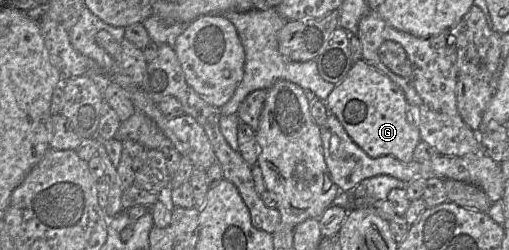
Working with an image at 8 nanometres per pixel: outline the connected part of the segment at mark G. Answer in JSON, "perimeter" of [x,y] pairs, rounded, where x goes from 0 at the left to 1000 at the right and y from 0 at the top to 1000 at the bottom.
{"perimeter":[[[707,236],[692,260],[684,296],[666,336],[658,336],[639,416],[646,448],[662,468],[686,548],[727,628],[766,620],[784,644],[804,652],[813,640],[813,600],[827,564],[823,508],[811,496],[807,428],[790,356],[760,300]]]}

